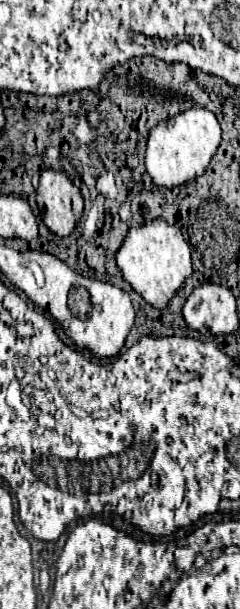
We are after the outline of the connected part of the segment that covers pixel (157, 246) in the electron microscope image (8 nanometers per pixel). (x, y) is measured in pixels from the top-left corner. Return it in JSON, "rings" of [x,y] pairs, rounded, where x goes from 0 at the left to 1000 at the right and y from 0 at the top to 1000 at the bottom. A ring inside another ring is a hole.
{"rings":[[[633,361],[575,374],[542,374],[517,391],[508,407],[492,411],[492,440],[508,456],[642,506],[683,509],[700,496],[750,479],[767,463],[800,453],[800,424],[792,404],[767,394],[742,371],[708,371],[683,361]]]}

